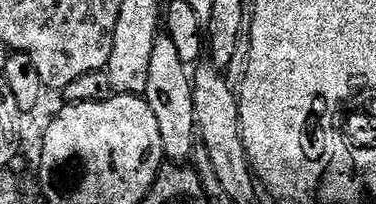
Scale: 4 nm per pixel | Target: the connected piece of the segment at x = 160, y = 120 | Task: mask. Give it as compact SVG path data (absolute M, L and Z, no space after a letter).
M161 34L153 46L153 58L149 58L149 86L145 86L143 96L149 110L153 110L153 118L157 118L157 130L161 130L161 146L164 157L171 162L183 162L192 155L197 147L197 129L195 126L195 107L193 106L193 80L189 75L188 65L181 62L181 54L177 54L177 46L173 40Z

